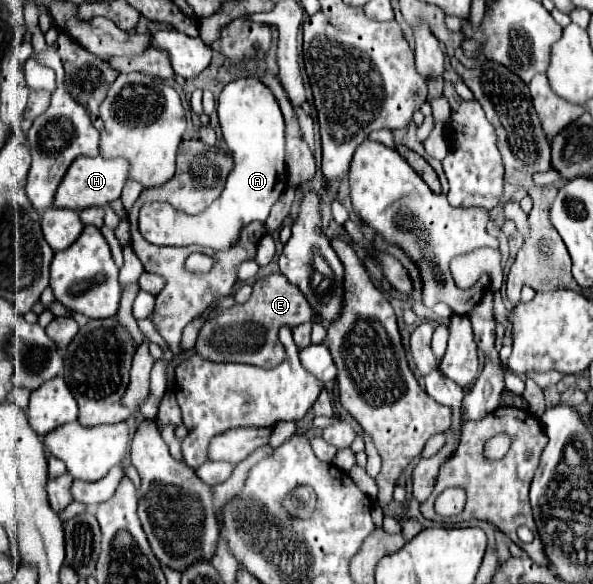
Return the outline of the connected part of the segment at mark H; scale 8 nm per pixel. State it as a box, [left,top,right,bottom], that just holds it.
[55,156,129,210]

